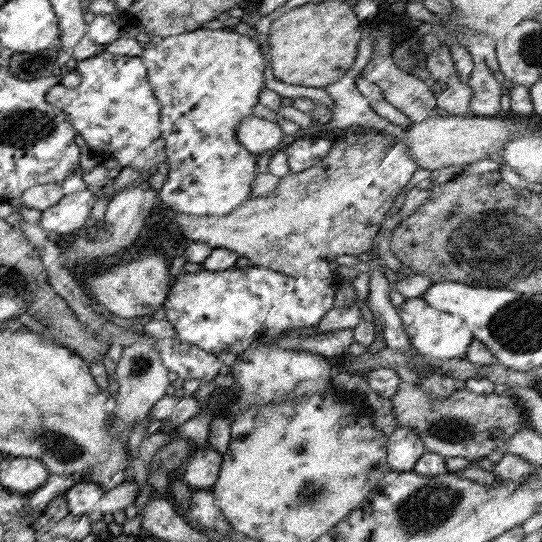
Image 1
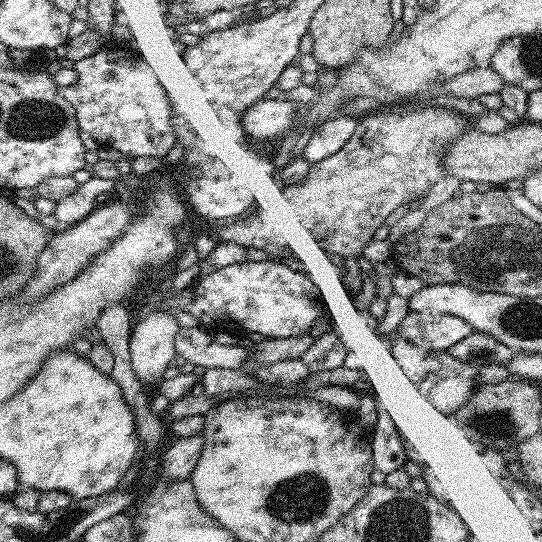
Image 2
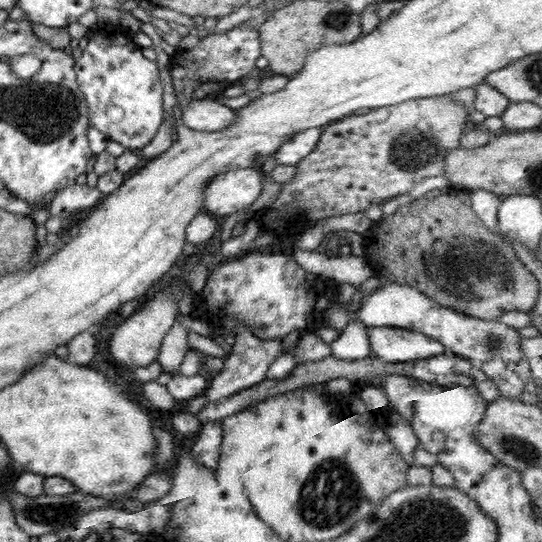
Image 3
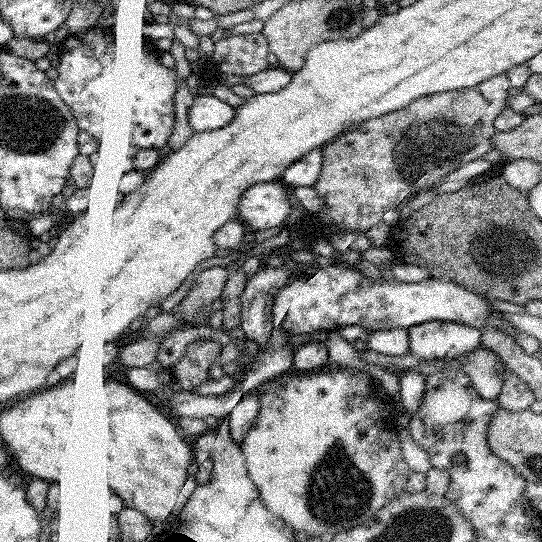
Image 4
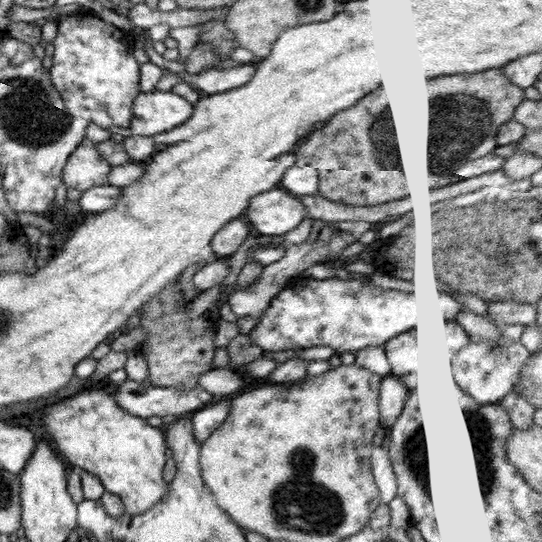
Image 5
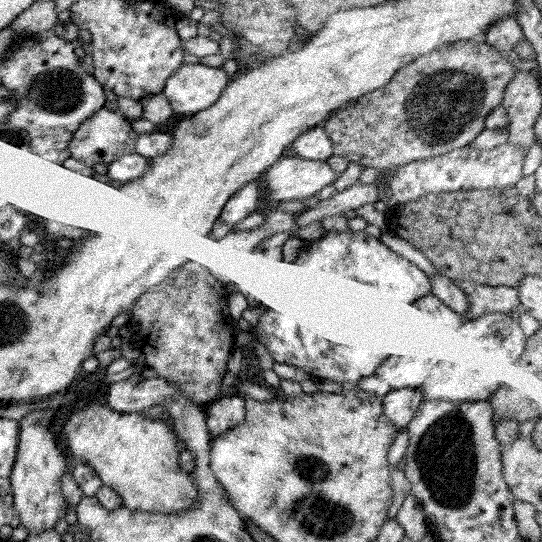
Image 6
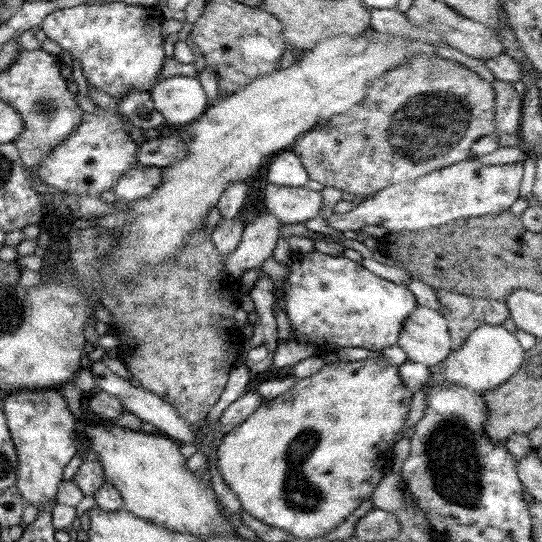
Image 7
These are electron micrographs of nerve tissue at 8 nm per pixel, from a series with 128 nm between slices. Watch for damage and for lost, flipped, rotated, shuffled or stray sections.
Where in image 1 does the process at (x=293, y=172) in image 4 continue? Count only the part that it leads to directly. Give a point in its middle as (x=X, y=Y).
(x=302, y=154)

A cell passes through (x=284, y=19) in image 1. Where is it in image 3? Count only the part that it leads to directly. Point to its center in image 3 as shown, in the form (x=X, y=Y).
(x=291, y=33)

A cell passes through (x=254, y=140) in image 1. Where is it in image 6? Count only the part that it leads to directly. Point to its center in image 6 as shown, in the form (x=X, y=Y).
(x=189, y=89)

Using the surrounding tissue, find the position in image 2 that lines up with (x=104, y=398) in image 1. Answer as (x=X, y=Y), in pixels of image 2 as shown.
(x=107, y=394)

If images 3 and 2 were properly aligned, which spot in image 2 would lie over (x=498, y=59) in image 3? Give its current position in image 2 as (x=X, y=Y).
(x=507, y=42)

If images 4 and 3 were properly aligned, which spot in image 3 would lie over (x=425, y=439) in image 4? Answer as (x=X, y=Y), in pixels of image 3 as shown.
(x=424, y=438)

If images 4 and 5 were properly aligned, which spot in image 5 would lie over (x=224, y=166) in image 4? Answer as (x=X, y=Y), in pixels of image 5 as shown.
(x=219, y=169)

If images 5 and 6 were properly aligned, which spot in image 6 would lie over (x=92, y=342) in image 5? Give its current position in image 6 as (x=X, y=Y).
(x=95, y=340)

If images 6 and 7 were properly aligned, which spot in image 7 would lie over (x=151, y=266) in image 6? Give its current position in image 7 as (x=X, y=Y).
(x=152, y=261)

